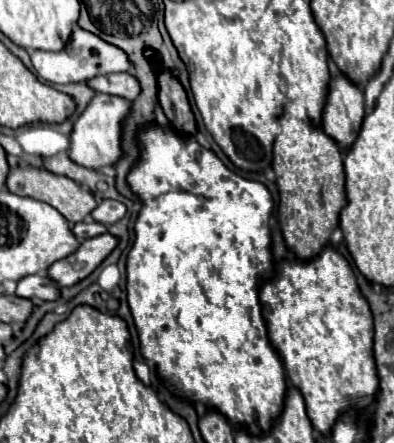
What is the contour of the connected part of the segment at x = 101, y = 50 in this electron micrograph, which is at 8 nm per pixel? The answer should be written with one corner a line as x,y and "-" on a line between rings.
76,28
70,34
70,40
66,42
66,46
62,50
58,50
58,52
32,50
30,60
32,60
32,66
36,68
38,76
44,78
46,82
52,82
52,84
84,82
84,80
90,80
94,76
112,74
112,72
132,72
132,66
120,48
104,42
102,38
98,38
92,32
86,32
82,28

